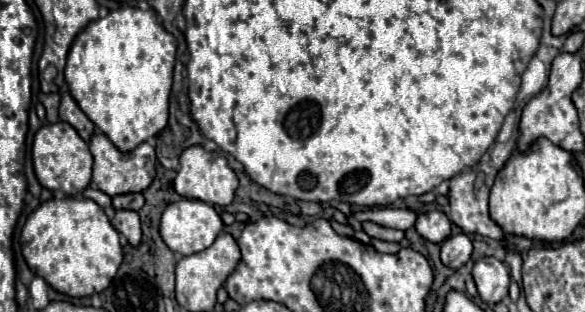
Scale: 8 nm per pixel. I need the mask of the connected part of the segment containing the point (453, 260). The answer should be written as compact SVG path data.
M465 233L451 235L441 245L441 261L451 269L459 269L471 259L471 251L471 239Z

